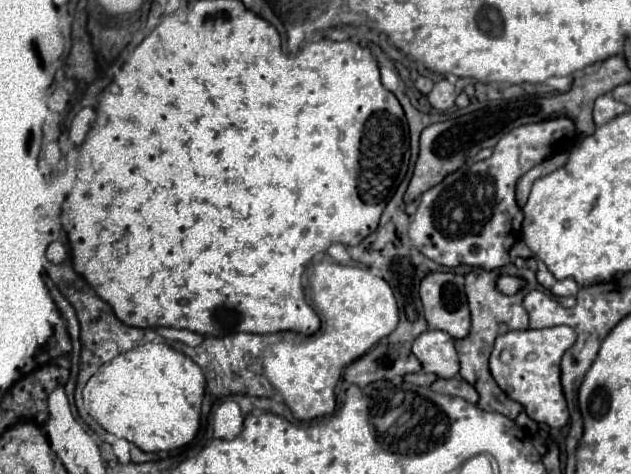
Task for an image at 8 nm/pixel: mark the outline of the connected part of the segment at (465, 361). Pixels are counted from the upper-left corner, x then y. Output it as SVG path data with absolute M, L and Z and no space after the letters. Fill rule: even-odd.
M510 264L510 266L502 268L502 270L492 270L492 272L486 272L486 270L478 270L476 268L470 274L466 274L466 296L468 296L470 314L472 314L472 330L470 330L470 334L464 340L458 340L456 342L456 350L458 350L458 356L460 356L460 376L466 382L470 382L478 390L478 394L480 394L480 400L478 400L476 406L482 408L482 410L494 410L494 412L506 414L512 420L520 414L522 406L518 402L512 402L506 394L502 394L502 390L498 390L498 384L494 382L494 378L490 378L488 358L490 358L490 350L494 346L494 340L500 334L506 334L510 330L526 330L528 328L528 314L522 308L522 298L524 298L524 292L528 288L538 288L538 282L534 278L534 272L528 270L528 268L516 270L514 264ZM500 274L518 276L518 278L526 280L528 284L520 292L516 292L512 296L506 296L506 294L502 294L496 288L496 280L500 278Z

